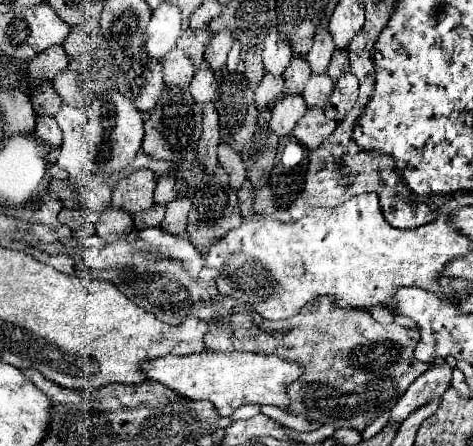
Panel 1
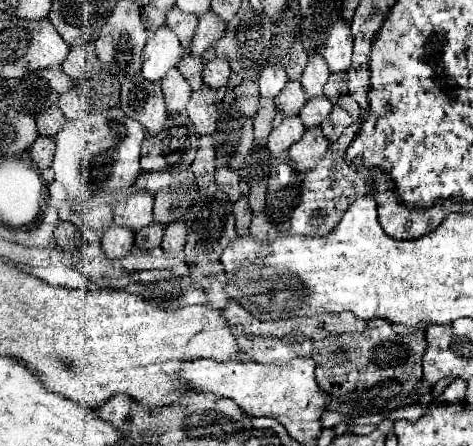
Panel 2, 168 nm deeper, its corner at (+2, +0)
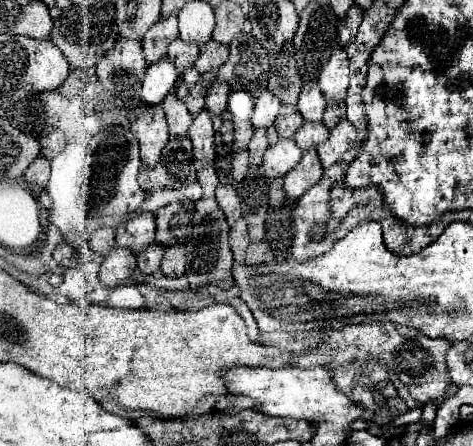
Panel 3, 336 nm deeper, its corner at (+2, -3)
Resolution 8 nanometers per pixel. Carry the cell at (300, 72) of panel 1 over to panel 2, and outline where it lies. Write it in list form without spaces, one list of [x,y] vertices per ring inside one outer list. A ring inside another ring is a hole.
[[[291,81],[285,85],[283,93],[275,97],[275,107],[279,113],[283,113],[285,117],[295,117],[299,115],[301,107],[305,105],[307,97],[303,93],[303,87],[299,81]]]

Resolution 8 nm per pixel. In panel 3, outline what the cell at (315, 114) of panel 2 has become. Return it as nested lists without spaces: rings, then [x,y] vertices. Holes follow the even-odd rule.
[[[303,122],[303,126],[295,134],[295,142],[305,152],[309,148],[315,148],[319,142],[323,142],[327,138],[327,134],[329,134],[329,130],[323,122]]]

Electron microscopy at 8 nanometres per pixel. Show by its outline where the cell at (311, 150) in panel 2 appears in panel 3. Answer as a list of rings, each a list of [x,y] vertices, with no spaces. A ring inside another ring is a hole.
[[[311,148],[303,154],[299,164],[285,174],[287,196],[291,198],[303,196],[303,192],[307,192],[321,178],[321,174],[323,174],[323,166],[321,166],[319,154],[315,148]]]

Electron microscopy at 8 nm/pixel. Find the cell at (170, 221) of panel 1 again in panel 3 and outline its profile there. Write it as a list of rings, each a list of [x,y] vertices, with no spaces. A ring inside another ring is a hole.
[[[173,244],[165,248],[161,272],[165,276],[181,276],[185,272],[185,246],[183,244]]]

